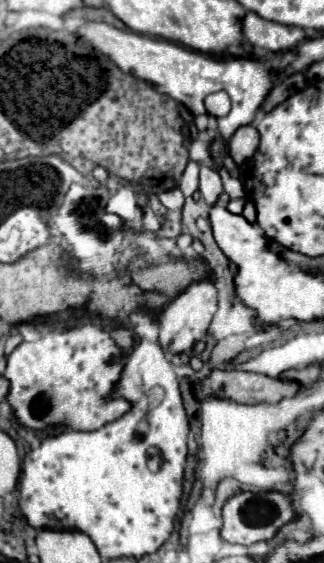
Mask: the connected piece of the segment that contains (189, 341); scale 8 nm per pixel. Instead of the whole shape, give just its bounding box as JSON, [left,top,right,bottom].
[156,278,218,352]

